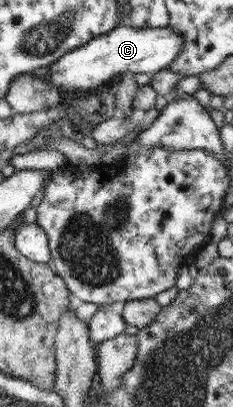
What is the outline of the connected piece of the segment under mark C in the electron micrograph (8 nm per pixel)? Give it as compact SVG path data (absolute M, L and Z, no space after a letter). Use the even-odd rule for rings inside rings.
M121 24L109 34L98 36L59 58L51 64L49 74L43 76L48 83L55 85L59 92L65 94L91 91L101 84L109 83L113 80L113 76L122 75L124 72L153 74L167 69L179 56L183 47L184 36L173 32L169 26L165 29L136 29Z

